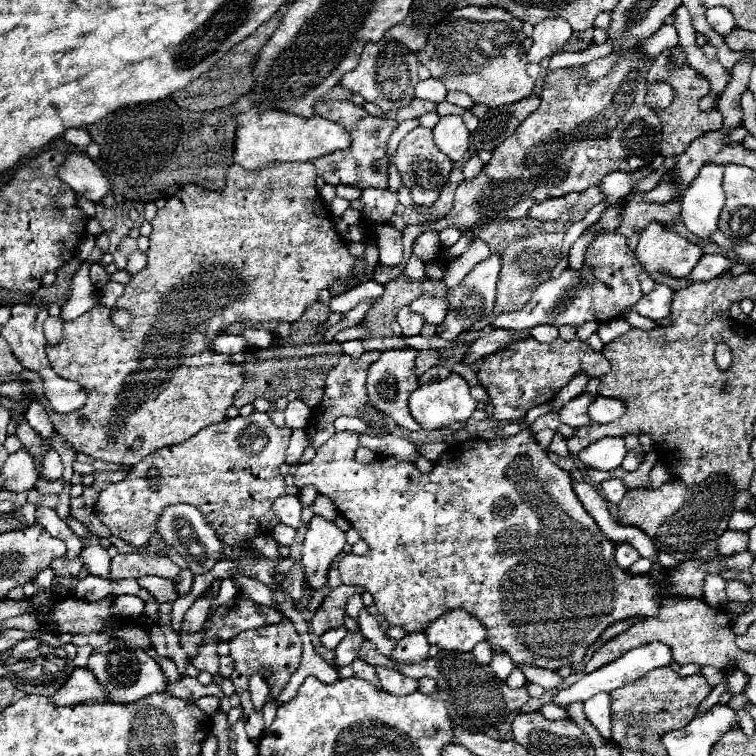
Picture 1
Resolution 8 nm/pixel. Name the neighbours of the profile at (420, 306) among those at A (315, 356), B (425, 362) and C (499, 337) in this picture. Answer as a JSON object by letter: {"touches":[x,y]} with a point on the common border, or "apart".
{"A":"apart","B":"apart","C":"apart"}

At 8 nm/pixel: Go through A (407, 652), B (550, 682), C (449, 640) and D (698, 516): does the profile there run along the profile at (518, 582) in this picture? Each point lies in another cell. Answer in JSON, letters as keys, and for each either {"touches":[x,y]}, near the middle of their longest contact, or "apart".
{"A":{"touches":[415,631]},"B":{"touches":[537,666]},"C":{"touches":[464,611]},"D":{"touches":[701,559]}}

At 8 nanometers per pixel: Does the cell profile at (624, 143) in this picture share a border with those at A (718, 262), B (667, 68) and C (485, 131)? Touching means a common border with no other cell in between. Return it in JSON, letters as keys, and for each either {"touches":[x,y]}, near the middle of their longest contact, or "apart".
{"A":"apart","B":{"touches":[661,129]},"C":{"touches":[520,123]}}

